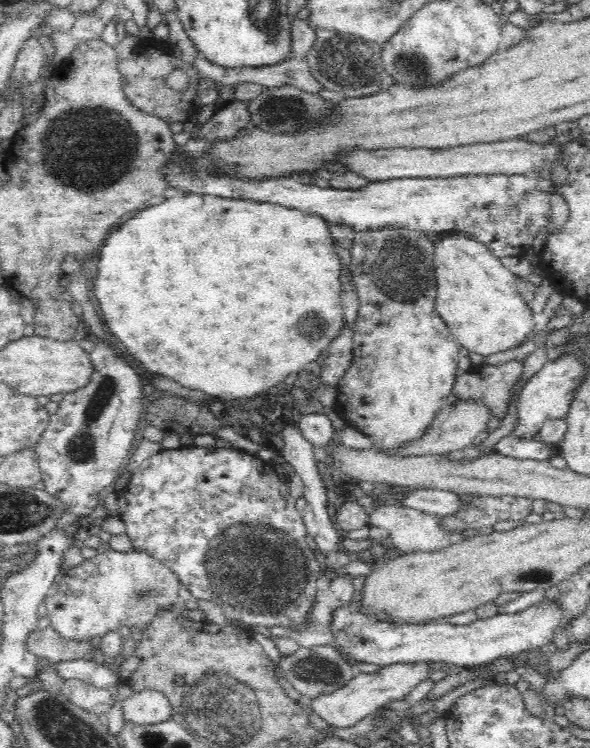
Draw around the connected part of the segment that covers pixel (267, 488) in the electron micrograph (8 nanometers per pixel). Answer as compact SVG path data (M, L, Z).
M180 446L178 449L163 449L154 456L144 460L129 479L123 490L117 492L120 497L120 519L126 524L127 534L135 550L144 551L153 558L166 564L178 578L183 587L189 589L196 599L214 601L224 610L226 618L230 621L238 621L246 629L260 629L267 632L274 627L284 628L290 632L298 632L303 636L302 645L308 644L310 632L316 630L312 616L317 610L318 580L323 577L320 562L316 560L314 550L305 541L306 530L303 514L296 508L296 498L289 495L286 485L280 480L269 461L263 461L258 456L241 451L239 448L218 448Z

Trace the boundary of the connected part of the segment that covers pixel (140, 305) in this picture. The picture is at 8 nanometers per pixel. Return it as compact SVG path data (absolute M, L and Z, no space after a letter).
M176 196L160 206L140 212L118 227L105 242L100 262L100 276L93 280L93 292L100 303L107 327L116 334L138 358L144 368L168 376L190 390L202 390L224 402L248 400L278 382L288 374L300 372L306 364L316 362L318 356L332 346L346 331L343 315L342 297L344 296L343 268L335 250L337 243L332 236L331 225L324 218L310 215L301 210L284 206L268 206L268 203L244 202L244 200L224 200L212 196Z

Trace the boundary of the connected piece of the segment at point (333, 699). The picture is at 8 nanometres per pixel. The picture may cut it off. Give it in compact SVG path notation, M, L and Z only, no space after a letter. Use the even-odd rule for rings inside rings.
M429 665L416 666L388 666L374 673L359 673L348 684L333 690L328 694L319 694L310 702L312 714L327 721L329 726L348 728L364 720L369 714L377 713L379 709L386 708L392 700L404 700L406 694L417 683L428 678Z

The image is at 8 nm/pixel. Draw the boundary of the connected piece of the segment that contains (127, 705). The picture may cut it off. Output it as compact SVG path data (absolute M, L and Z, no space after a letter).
M156 689L133 693L121 705L125 720L156 724L173 719L171 701Z

